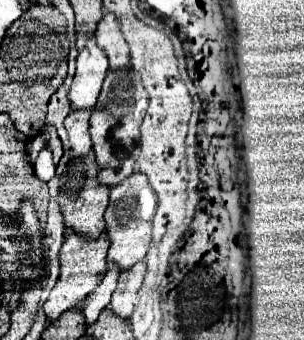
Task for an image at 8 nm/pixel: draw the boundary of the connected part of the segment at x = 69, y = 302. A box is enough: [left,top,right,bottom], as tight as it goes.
[43,232,109,322]

